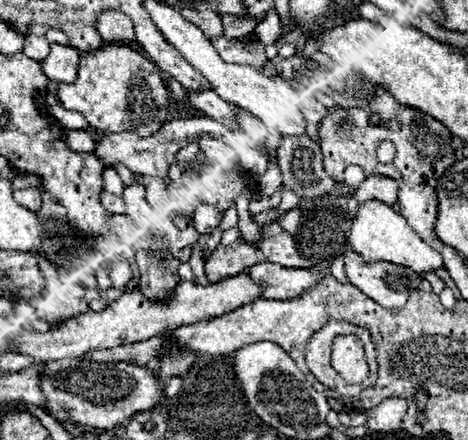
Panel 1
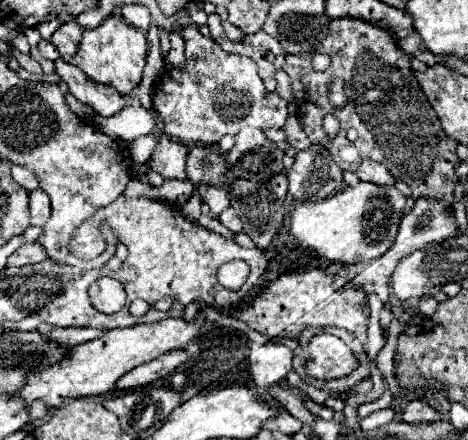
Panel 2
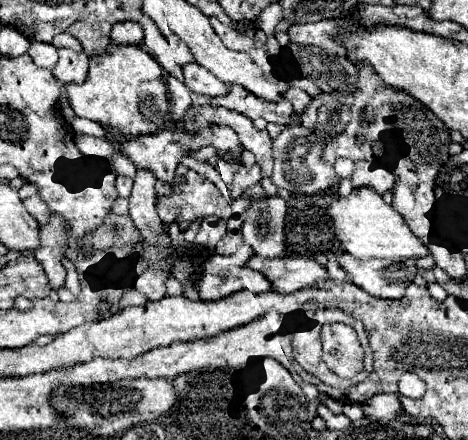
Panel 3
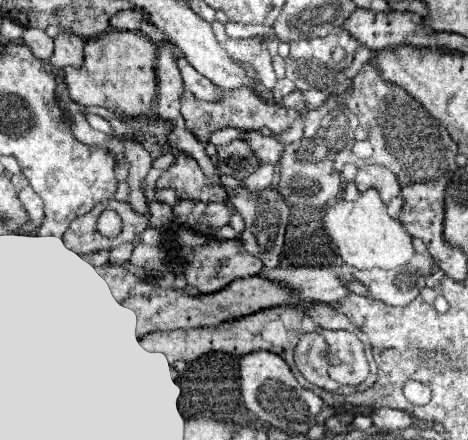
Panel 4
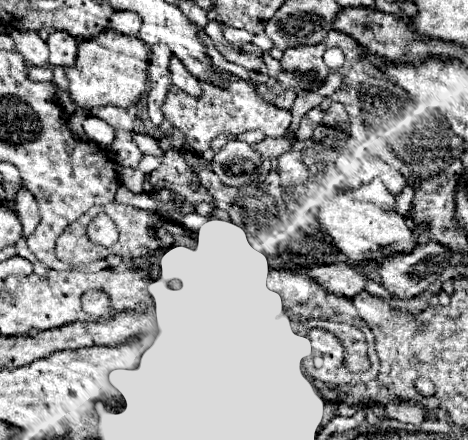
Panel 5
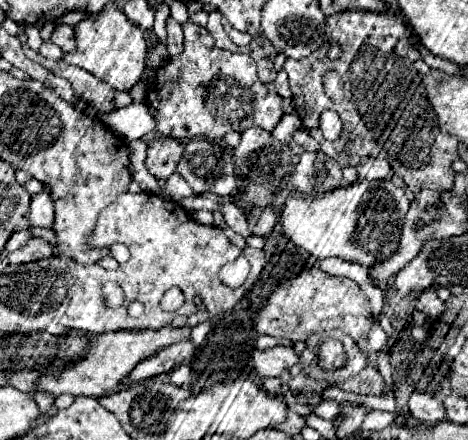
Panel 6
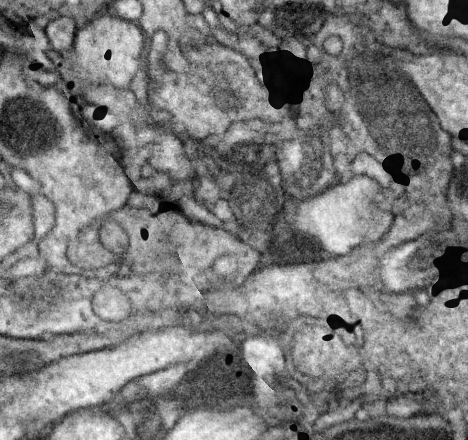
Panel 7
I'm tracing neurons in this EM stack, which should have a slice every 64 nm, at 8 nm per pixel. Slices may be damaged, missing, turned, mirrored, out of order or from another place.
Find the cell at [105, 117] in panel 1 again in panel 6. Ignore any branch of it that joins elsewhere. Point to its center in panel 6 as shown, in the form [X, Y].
[112, 48]

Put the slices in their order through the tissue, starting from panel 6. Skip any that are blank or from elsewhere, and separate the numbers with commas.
6, 2, 7, 5, 4, 3, 1

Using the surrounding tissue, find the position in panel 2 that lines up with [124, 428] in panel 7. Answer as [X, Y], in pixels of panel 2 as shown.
[118, 420]

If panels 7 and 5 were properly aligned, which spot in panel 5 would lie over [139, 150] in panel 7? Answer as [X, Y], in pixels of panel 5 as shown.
[140, 162]

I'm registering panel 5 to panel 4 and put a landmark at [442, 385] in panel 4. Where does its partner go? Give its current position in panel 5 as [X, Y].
[447, 381]

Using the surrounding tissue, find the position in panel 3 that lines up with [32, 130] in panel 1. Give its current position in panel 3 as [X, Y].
[41, 137]

